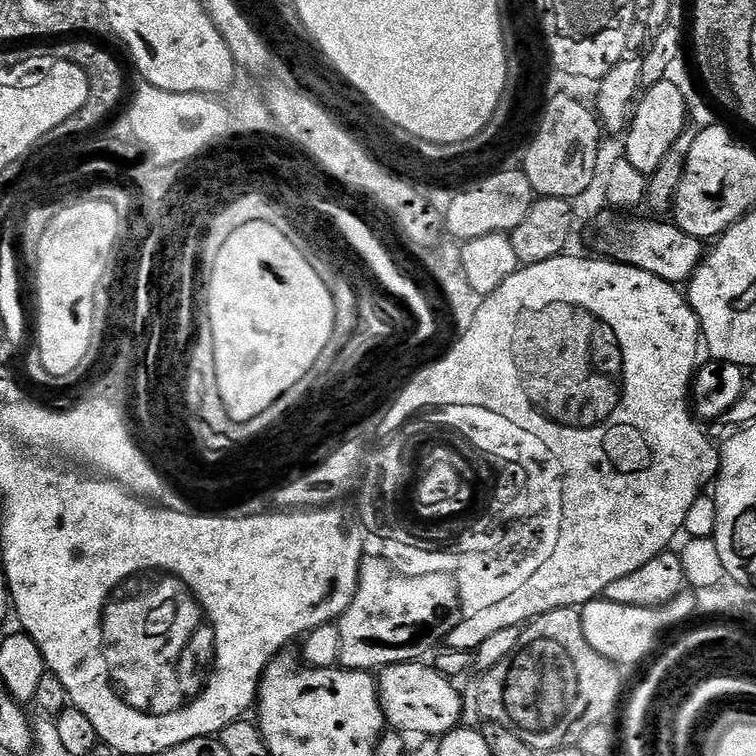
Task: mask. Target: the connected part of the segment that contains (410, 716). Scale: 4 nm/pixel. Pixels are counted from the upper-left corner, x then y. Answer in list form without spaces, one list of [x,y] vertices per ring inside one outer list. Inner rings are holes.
[[[428,662],[392,664],[378,672],[380,705],[389,729],[403,734],[417,732],[420,738],[439,738],[461,727],[464,700],[453,681]]]

